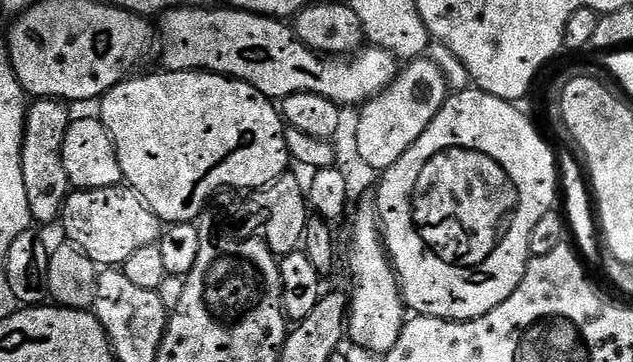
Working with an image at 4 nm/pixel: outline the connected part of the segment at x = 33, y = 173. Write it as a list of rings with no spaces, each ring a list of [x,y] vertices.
[[[41,99],[32,102],[27,112],[27,134],[23,140],[21,173],[25,177],[25,197],[29,197],[29,213],[36,224],[58,224],[65,201],[73,190],[65,173],[63,160],[65,133],[73,118],[72,112],[69,113],[66,109],[68,110],[58,99]]]

